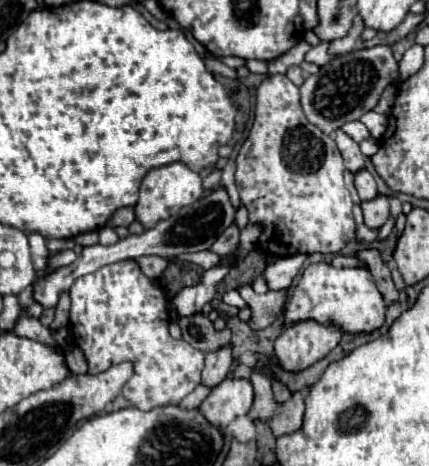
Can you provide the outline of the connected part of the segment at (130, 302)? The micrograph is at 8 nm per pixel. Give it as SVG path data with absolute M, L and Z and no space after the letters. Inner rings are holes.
M123 260L110 264L87 276L75 280L69 290L71 294L71 312L69 312L69 328L77 346L85 352L89 362L89 374L99 374L109 366L131 360L135 366L131 380L131 404L139 410L151 410L163 404L179 404L193 388L201 382L201 370L205 354L201 350L193 350L189 342L171 338L169 333L170 302L165 298L161 286L153 286L153 282L141 274L141 268L135 260Z

